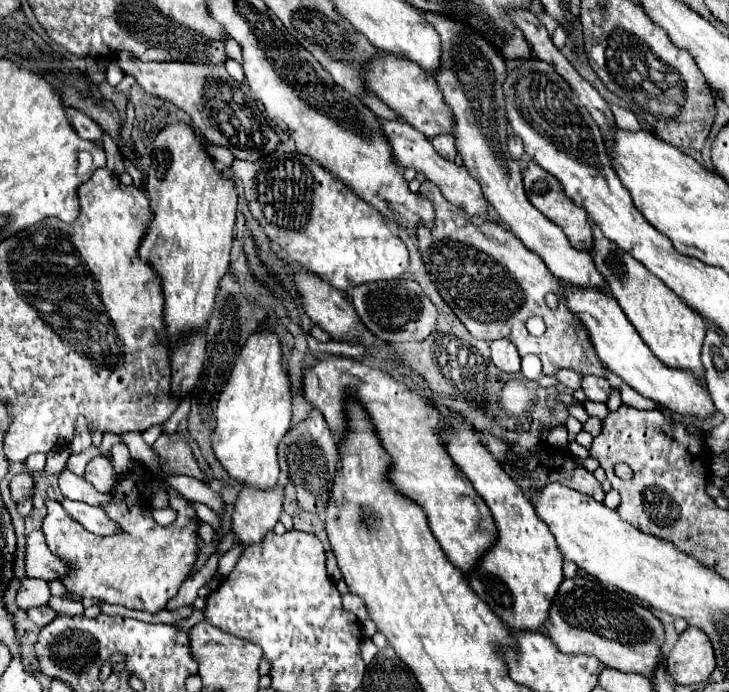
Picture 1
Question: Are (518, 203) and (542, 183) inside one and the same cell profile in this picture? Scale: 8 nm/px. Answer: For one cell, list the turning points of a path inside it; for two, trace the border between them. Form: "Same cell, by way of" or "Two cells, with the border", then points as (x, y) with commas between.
Two cells, with the border (524, 163), (523, 182), (530, 203), (548, 219), (551, 219), (552, 223), (556, 223), (568, 236), (569, 242), (576, 249), (586, 251)

